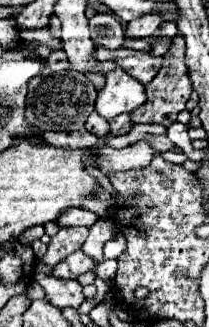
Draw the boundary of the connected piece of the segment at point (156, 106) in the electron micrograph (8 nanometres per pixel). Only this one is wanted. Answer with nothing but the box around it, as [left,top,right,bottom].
[131,32,193,127]

